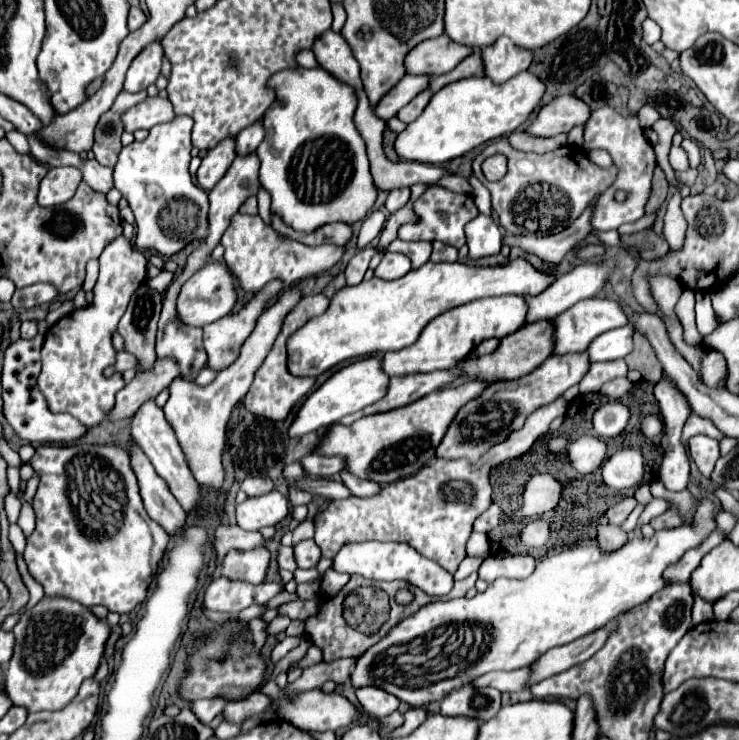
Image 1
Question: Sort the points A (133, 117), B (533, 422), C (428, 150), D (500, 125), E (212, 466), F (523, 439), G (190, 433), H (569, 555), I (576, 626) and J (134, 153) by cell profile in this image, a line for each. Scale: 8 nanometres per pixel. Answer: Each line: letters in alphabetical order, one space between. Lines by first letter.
A
B F
C D
E G
H I
J

